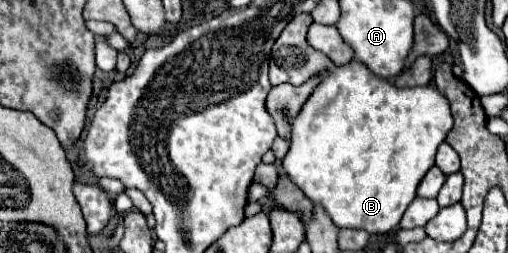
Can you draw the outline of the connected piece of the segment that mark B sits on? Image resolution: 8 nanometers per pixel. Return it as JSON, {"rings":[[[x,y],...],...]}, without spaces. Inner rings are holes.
{"rings":[[[353,60],[353,62],[345,64],[345,66],[335,66],[333,70],[329,70],[323,76],[323,80],[315,86],[315,90],[307,98],[305,106],[299,110],[297,118],[293,120],[291,148],[289,148],[287,156],[283,158],[283,168],[291,176],[291,180],[305,192],[305,196],[311,202],[317,202],[317,204],[321,204],[327,210],[327,214],[333,218],[335,226],[339,226],[339,228],[365,228],[369,234],[387,234],[387,232],[391,232],[391,230],[395,230],[399,226],[399,220],[403,218],[407,206],[415,198],[415,190],[417,190],[421,178],[435,164],[435,154],[437,154],[439,144],[445,140],[445,136],[449,134],[451,128],[453,128],[453,116],[451,116],[449,102],[447,102],[447,98],[437,88],[433,88],[433,86],[397,88],[391,82],[375,76],[365,64]]]}

